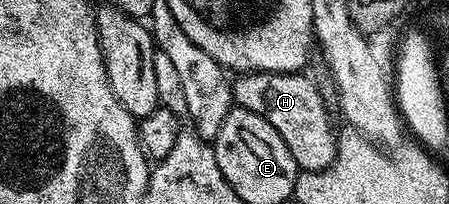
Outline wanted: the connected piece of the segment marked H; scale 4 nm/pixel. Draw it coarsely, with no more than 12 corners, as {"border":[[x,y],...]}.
{"border":[[253,71],[235,106],[286,141],[300,171],[336,160],[338,131],[304,73]]}

